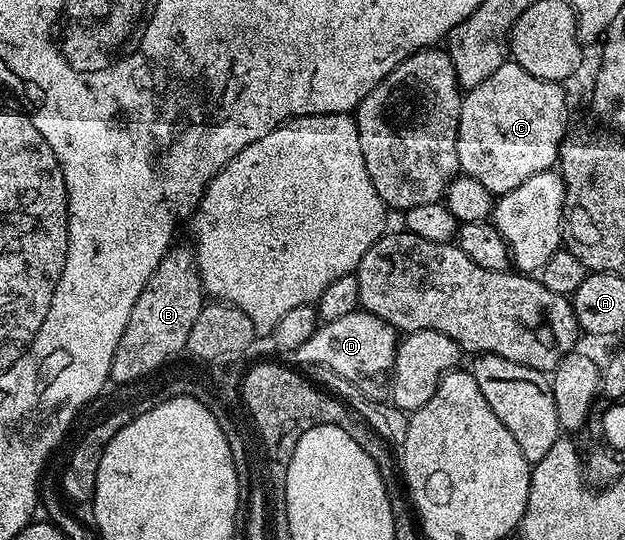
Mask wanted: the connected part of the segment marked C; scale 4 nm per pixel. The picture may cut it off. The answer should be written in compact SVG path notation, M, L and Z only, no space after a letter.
M514 62L503 64L497 70L493 70L493 74L489 74L489 78L485 78L485 82L481 82L481 86L470 89L463 97L461 118L457 130L457 158L459 159L460 173L469 178L477 178L477 182L481 182L481 186L485 186L485 190L489 190L492 197L495 198L504 196L509 190L517 190L517 186L521 186L521 182L525 182L525 178L533 178L533 174L541 174L556 167L559 158L559 147L563 145L563 137L568 135L569 132L567 117L569 117L569 111L562 83L537 78L533 74L529 74L529 70L525 70L521 65Z

